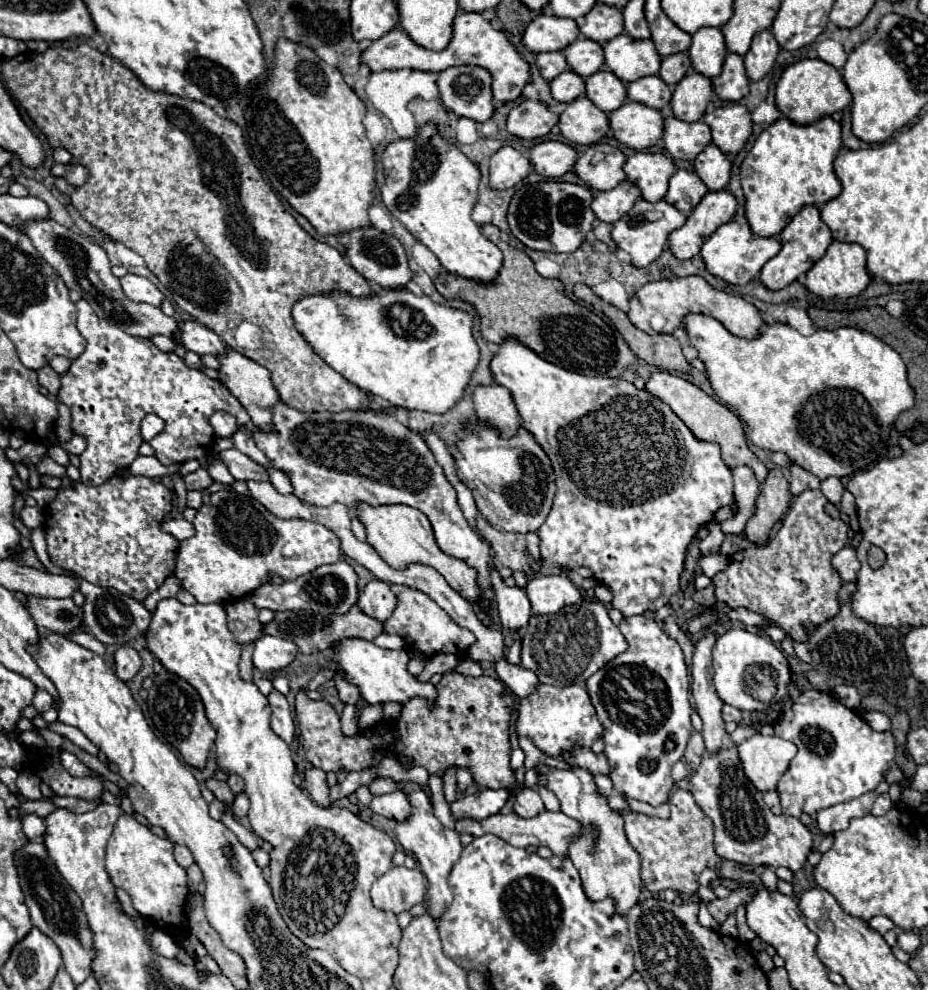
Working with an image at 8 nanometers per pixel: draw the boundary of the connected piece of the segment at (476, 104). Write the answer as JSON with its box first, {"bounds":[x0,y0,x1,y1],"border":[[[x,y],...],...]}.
{"bounds":[437,67,493,123],"border":[[[449,67],[439,73],[437,79],[439,99],[459,117],[483,123],[491,119],[493,95],[491,95],[491,75],[483,67]]]}

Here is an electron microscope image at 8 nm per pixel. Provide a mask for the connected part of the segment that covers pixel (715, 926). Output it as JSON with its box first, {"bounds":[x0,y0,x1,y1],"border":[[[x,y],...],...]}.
{"bounds":[697,903,719,931],"border":[[[701,903],[701,905],[699,905],[697,919],[699,919],[699,923],[701,923],[703,927],[707,927],[707,929],[711,929],[711,931],[719,931],[719,923],[711,917],[711,913],[709,913],[709,911],[707,911],[707,907],[705,907],[705,903]]]}

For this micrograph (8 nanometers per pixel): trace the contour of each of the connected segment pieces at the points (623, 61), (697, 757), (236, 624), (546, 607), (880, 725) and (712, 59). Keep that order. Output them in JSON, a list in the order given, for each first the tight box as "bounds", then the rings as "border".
[{"bounds":[605,33,661,83],"border":[[[621,33],[605,43],[605,65],[621,81],[631,83],[645,75],[657,75],[661,67],[661,55],[651,39],[631,39]]]},{"bounds":[685,733,705,767],"border":[[[693,733],[693,737],[689,739],[687,743],[687,749],[685,749],[685,761],[691,765],[691,767],[697,767],[701,763],[701,757],[703,757],[703,749],[705,749],[705,743],[703,743],[703,737],[701,733]]]},{"bounds":[227,599,263,645],"border":[[[237,599],[227,605],[227,621],[241,645],[255,641],[263,635],[263,625],[257,617],[257,609],[247,599]]]},{"bounds":[527,573,583,615],"border":[[[565,573],[531,579],[527,585],[527,597],[533,615],[557,613],[565,605],[575,605],[583,599],[581,591],[571,583]]]},{"bounds":[865,711,891,731],"border":[[[877,711],[867,713],[867,715],[865,715],[865,721],[867,721],[873,729],[877,729],[877,731],[889,731],[889,729],[891,729],[889,717],[883,715],[883,713],[877,713]]]},{"bounds":[687,27,727,79],"border":[[[703,27],[691,37],[691,47],[687,51],[691,65],[697,73],[715,79],[721,73],[723,59],[727,55],[723,35],[717,27]]]}]

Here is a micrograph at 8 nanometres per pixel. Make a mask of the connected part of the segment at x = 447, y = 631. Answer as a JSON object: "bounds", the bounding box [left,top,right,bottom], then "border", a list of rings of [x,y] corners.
{"bounds":[383,585,475,659],"border":[[[389,585],[391,591],[397,595],[397,607],[395,613],[383,623],[385,633],[395,633],[405,639],[405,643],[415,649],[425,653],[423,657],[429,659],[437,653],[451,653],[457,655],[459,659],[465,657],[467,649],[471,643],[475,643],[475,635],[467,631],[465,627],[459,627],[429,595],[423,595],[423,591],[415,591],[413,587],[399,587],[399,585]]]}

